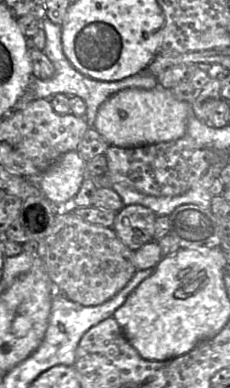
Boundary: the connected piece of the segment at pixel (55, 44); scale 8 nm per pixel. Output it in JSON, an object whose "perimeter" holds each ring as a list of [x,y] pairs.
{"perimeter":[[[44,17],[39,21],[46,36],[46,42],[43,52],[53,63],[56,72],[54,77],[49,80],[41,80],[33,77],[32,75],[31,83],[29,85],[29,91],[34,95],[34,97],[42,99],[50,98],[51,96],[59,93],[65,94],[68,97],[80,97],[86,104],[86,113],[84,115],[84,119],[86,120],[89,128],[93,127],[94,125],[100,105],[115,93],[127,88],[153,89],[158,85],[157,77],[147,71],[142,71],[119,81],[110,82],[99,81],[82,74],[70,63],[63,52],[61,26],[52,23],[47,17]]]}

